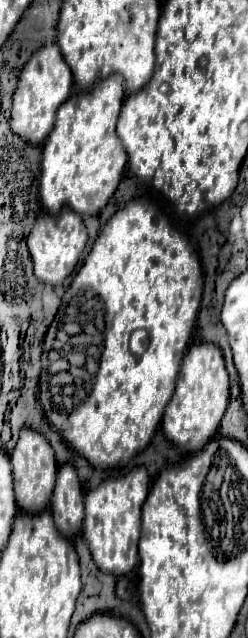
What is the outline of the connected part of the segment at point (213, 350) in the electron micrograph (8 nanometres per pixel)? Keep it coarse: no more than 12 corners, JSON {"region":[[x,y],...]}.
{"region":[[216,344],[190,346],[162,430],[200,452],[230,398]]}

